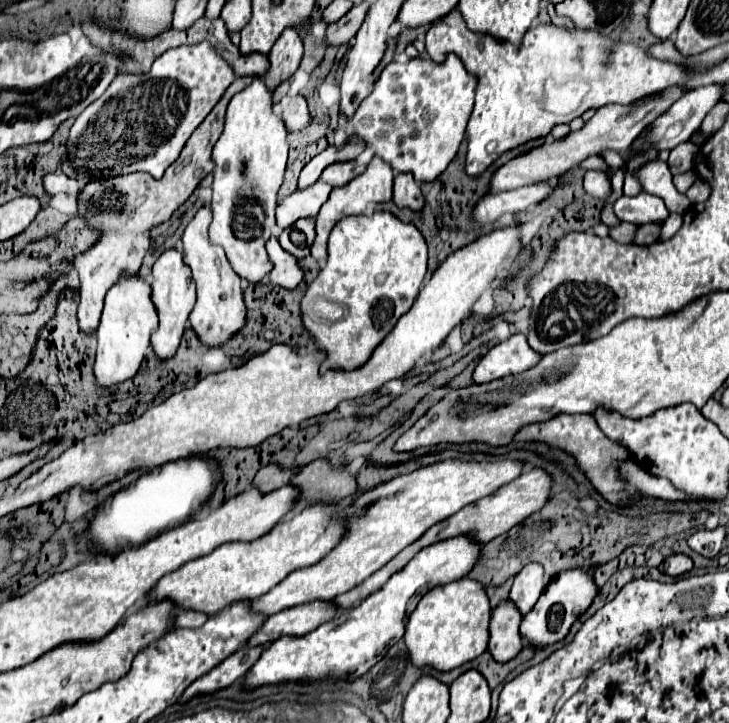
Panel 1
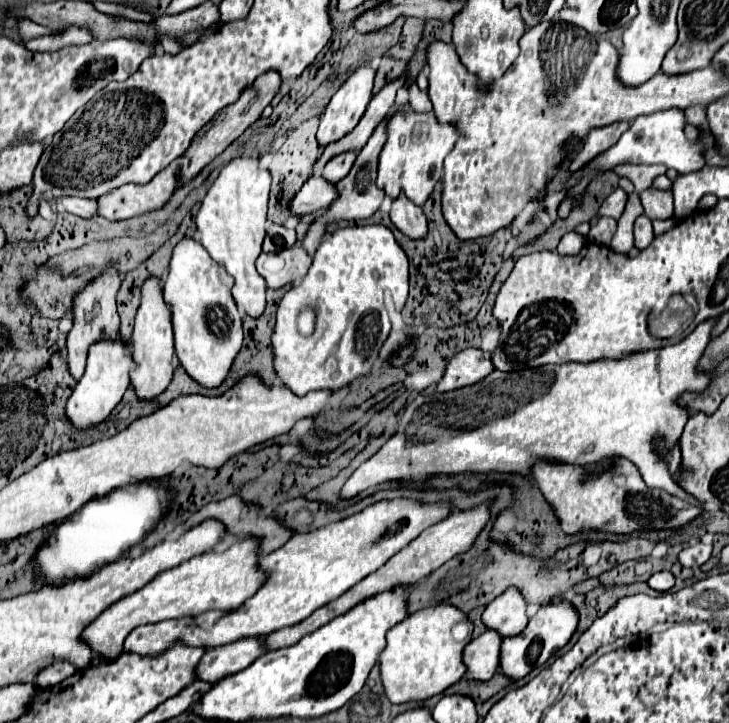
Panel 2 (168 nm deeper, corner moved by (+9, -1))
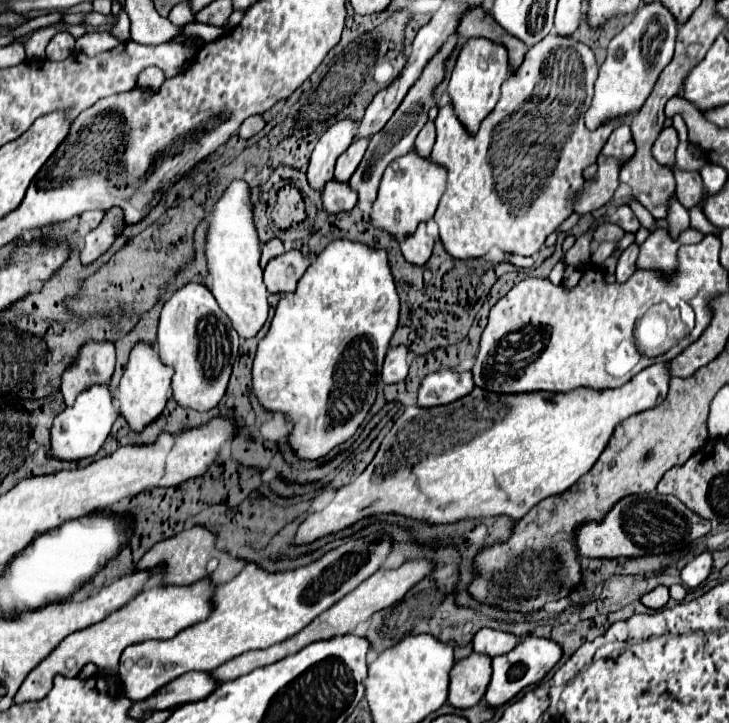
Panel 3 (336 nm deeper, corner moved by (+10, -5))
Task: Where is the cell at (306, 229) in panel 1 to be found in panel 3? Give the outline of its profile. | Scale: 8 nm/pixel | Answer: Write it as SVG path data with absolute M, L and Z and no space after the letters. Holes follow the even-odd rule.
M270 240L268 244L264 244L262 246L262 258L260 258L260 266L264 268L266 264L268 264L268 260L270 258L276 258L276 256L280 256L284 252L284 244L280 242L280 240Z

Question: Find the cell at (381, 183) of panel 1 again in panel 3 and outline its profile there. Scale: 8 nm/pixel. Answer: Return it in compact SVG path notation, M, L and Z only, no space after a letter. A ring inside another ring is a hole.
M456 34L444 42L444 48L440 48L438 54L436 54L436 56L428 62L428 66L422 70L420 80L416 80L414 86L408 90L406 98L402 100L402 104L398 106L398 110L394 112L394 116L388 120L388 124L386 124L376 136L372 136L372 142L370 142L370 146L368 146L368 150L366 150L364 160L360 162L358 170L354 172L354 176L352 176L350 182L348 182L348 184L358 192L358 200L360 200L360 202L364 202L364 200L374 202L374 200L376 200L376 192L378 192L378 186L380 186L380 178L382 178L386 166L388 166L392 160L396 160L400 154L408 154L408 152L414 148L414 140L416 140L418 132L420 132L420 130L424 128L424 124L428 122L428 112L430 112L430 108L432 108L434 90L436 90L438 84L444 80L444 74L446 74L446 60L448 60L448 56L452 54L456 42L458 42Z

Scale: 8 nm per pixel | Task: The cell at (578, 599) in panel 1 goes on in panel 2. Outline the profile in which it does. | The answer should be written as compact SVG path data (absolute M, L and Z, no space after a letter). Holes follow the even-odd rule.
M563 598L559 602L551 602L547 606L541 606L521 634L517 634L513 638L503 638L503 644L501 644L501 670L503 670L503 674L507 674L513 680L519 680L525 674L529 674L535 666L545 664L559 648L563 648L569 642L577 624L579 624L579 612L569 600Z

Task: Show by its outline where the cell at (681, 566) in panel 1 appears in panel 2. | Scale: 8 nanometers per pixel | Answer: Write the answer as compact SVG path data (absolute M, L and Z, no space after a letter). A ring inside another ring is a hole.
M661 570L661 572L653 574L653 576L649 578L647 584L649 584L651 588L659 590L659 592L667 592L667 590L673 588L673 584L675 584L675 576L673 576L673 572L669 572L669 570Z

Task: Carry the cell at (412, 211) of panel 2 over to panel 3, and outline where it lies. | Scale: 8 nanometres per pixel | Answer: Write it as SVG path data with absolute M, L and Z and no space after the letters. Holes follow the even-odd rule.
M424 222L418 226L418 230L410 238L404 238L400 242L402 256L412 266L424 266L424 262L428 262L428 258L432 256L432 248L434 248L434 238L428 236Z

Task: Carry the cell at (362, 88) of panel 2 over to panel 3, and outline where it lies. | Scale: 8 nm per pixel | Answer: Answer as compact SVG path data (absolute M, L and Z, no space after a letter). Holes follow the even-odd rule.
M340 120L334 122L318 140L310 164L308 164L308 184L322 194L324 184L334 178L334 164L336 158L350 146L354 138L356 124L352 120Z

